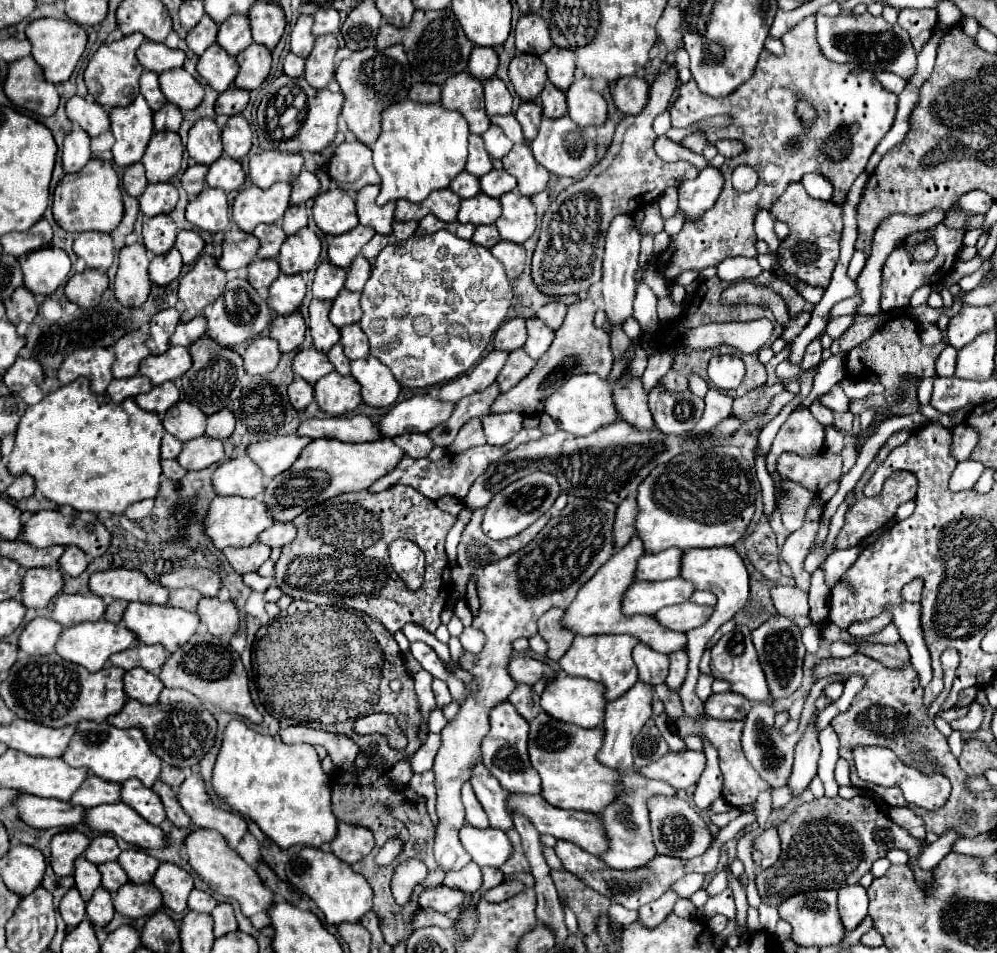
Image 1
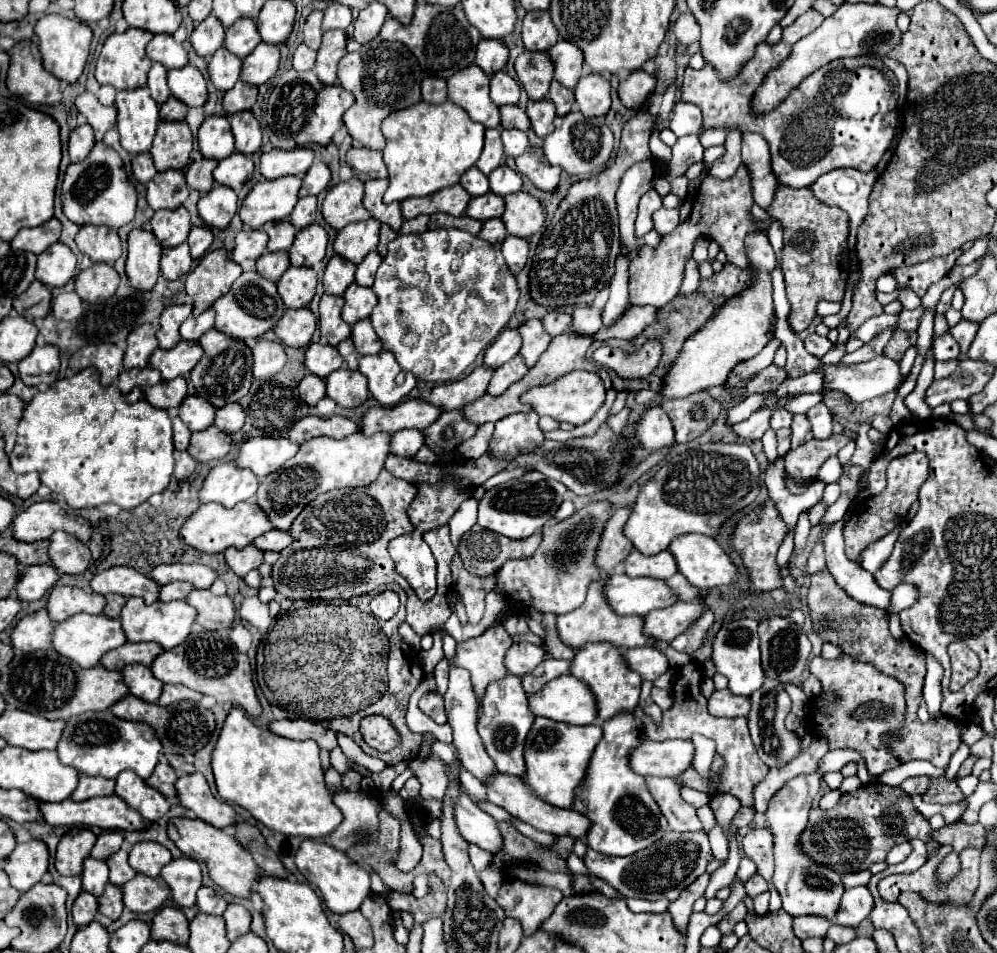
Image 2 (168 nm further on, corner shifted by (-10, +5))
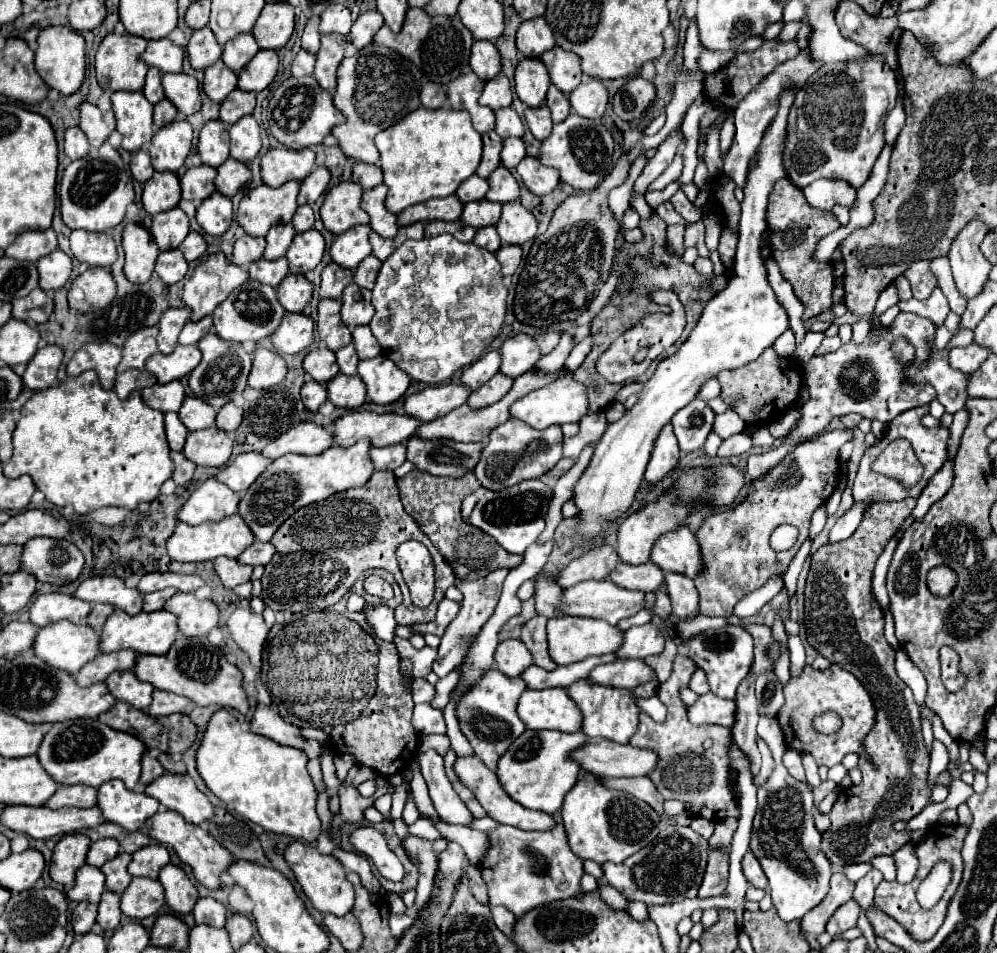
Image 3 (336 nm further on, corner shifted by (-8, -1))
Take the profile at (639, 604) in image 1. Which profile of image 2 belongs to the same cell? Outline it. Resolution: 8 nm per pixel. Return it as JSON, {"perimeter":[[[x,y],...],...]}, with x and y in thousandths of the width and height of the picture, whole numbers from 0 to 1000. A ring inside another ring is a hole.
{"perimeter":[[[625,600],[609,604],[609,632],[619,644],[649,646],[657,638],[669,638],[679,632],[679,623],[659,607],[631,607]]]}

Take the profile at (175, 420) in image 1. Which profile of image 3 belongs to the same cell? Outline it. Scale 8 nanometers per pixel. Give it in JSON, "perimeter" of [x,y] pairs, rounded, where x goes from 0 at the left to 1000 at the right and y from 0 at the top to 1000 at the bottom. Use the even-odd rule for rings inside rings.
{"perimeter":[[[186,416],[184,426],[180,430],[180,441],[188,447],[188,451],[210,449],[216,445],[216,437],[218,437],[218,430],[196,416]]]}

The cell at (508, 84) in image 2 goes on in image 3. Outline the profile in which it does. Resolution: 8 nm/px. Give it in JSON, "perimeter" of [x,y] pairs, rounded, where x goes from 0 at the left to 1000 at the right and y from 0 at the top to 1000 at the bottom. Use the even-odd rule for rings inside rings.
{"perimeter":[[[501,76],[496,82],[488,84],[486,86],[486,94],[480,103],[480,109],[484,111],[490,111],[492,115],[498,115],[498,113],[507,113],[507,111],[513,111],[513,88],[511,88],[511,82]]]}

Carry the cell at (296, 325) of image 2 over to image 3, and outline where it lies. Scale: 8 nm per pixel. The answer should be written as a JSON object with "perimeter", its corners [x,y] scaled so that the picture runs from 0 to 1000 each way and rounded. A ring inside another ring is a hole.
{"perimeter":[[[286,329],[280,344],[272,350],[280,371],[298,371],[316,359],[314,336],[306,329]]]}

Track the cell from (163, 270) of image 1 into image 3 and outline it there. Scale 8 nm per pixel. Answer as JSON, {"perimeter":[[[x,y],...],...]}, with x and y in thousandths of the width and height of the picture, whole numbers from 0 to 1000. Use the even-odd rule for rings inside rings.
{"perimeter":[[[180,260],[176,262],[165,262],[157,271],[155,285],[165,298],[176,298],[188,288],[188,275],[184,271],[184,264]]]}

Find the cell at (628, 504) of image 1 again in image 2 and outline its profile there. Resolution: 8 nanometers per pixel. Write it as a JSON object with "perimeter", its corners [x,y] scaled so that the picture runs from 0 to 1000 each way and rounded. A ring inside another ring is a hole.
{"perimeter":[[[623,531],[615,537],[615,544],[607,550],[607,560],[603,565],[603,573],[599,575],[599,594],[609,602],[617,594],[621,594],[631,579],[635,577],[635,571],[631,565],[627,565],[625,554],[633,541],[633,531]]]}

